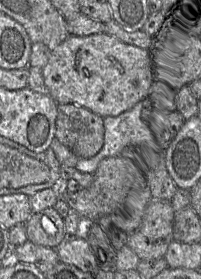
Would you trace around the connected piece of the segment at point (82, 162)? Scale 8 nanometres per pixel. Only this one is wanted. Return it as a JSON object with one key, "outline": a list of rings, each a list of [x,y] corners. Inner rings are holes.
{"outline":[[[144,103],[118,116],[103,118],[104,144],[98,154],[91,158],[79,158],[75,166],[82,173],[94,174],[99,163],[107,157],[123,157],[126,149],[161,150],[161,143],[153,133],[152,124],[144,117]]]}

